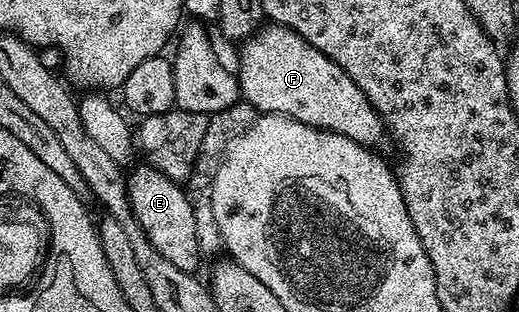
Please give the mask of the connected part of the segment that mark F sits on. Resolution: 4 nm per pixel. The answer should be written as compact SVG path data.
M265 24L252 37L245 38L239 50L238 77L243 101L252 104L261 115L281 114L315 130L341 134L369 148L376 148L386 138L384 121L362 88L358 88L330 56L318 52L318 48L298 36L298 32Z

